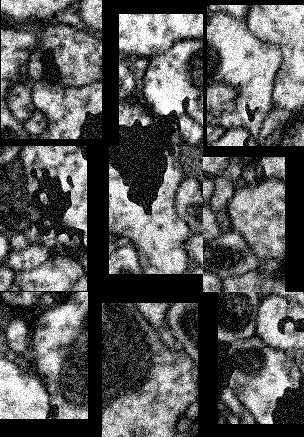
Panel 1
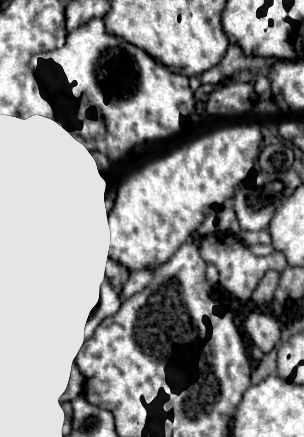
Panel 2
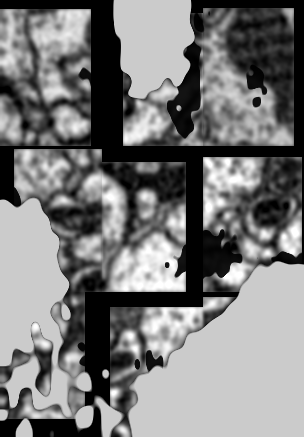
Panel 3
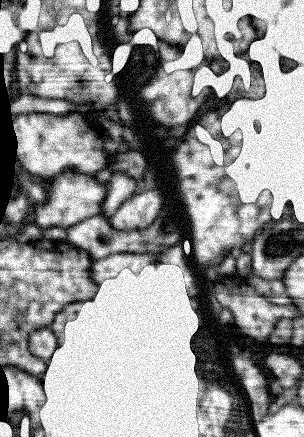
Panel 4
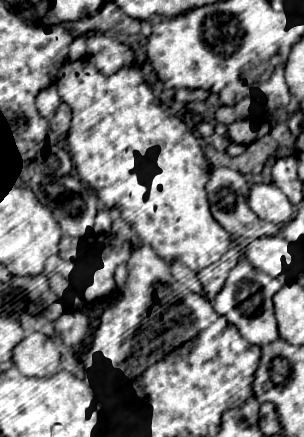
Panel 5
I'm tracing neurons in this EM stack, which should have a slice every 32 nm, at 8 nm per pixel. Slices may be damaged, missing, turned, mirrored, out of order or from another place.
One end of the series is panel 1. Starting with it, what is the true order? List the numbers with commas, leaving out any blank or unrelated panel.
1, 3, 4, 2, 5

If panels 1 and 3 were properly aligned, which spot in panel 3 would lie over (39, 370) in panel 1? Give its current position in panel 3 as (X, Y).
(122, 238)

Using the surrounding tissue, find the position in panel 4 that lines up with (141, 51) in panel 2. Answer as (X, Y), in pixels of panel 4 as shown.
(165, 43)

